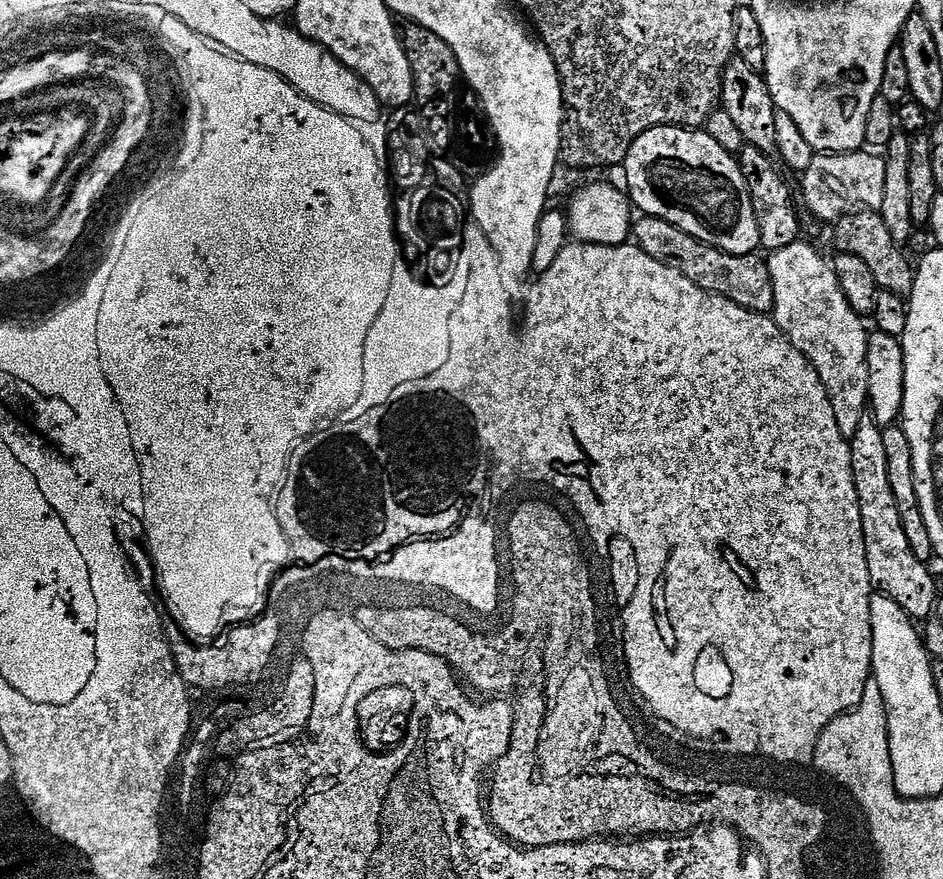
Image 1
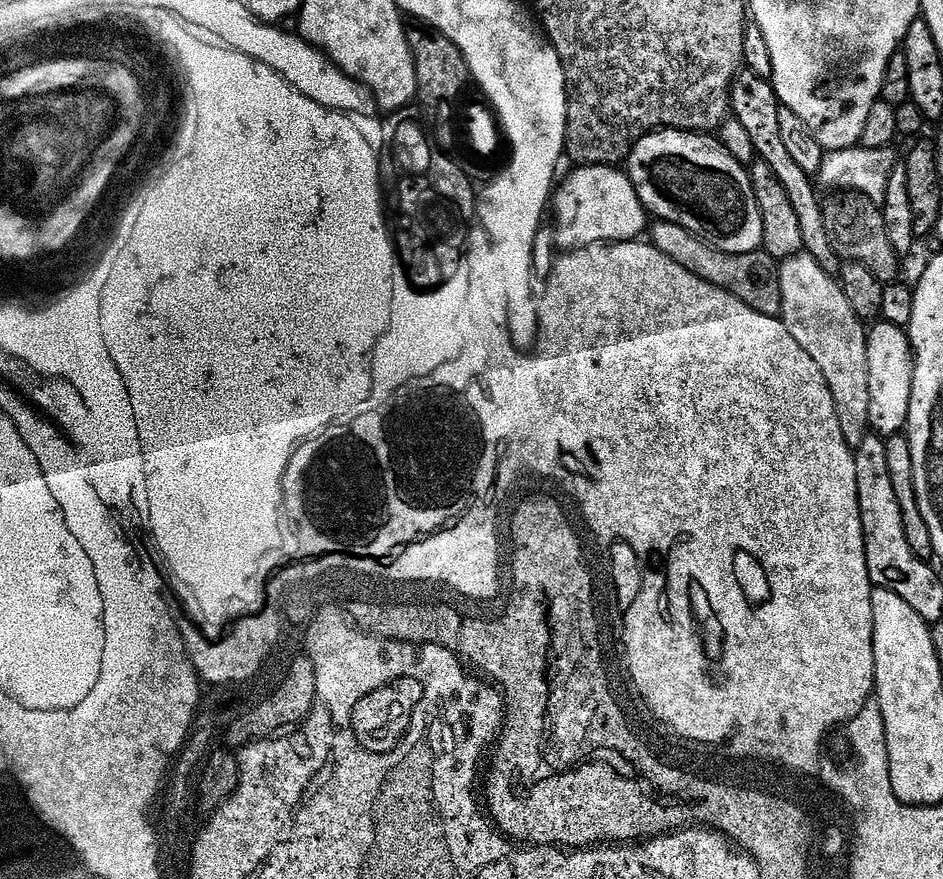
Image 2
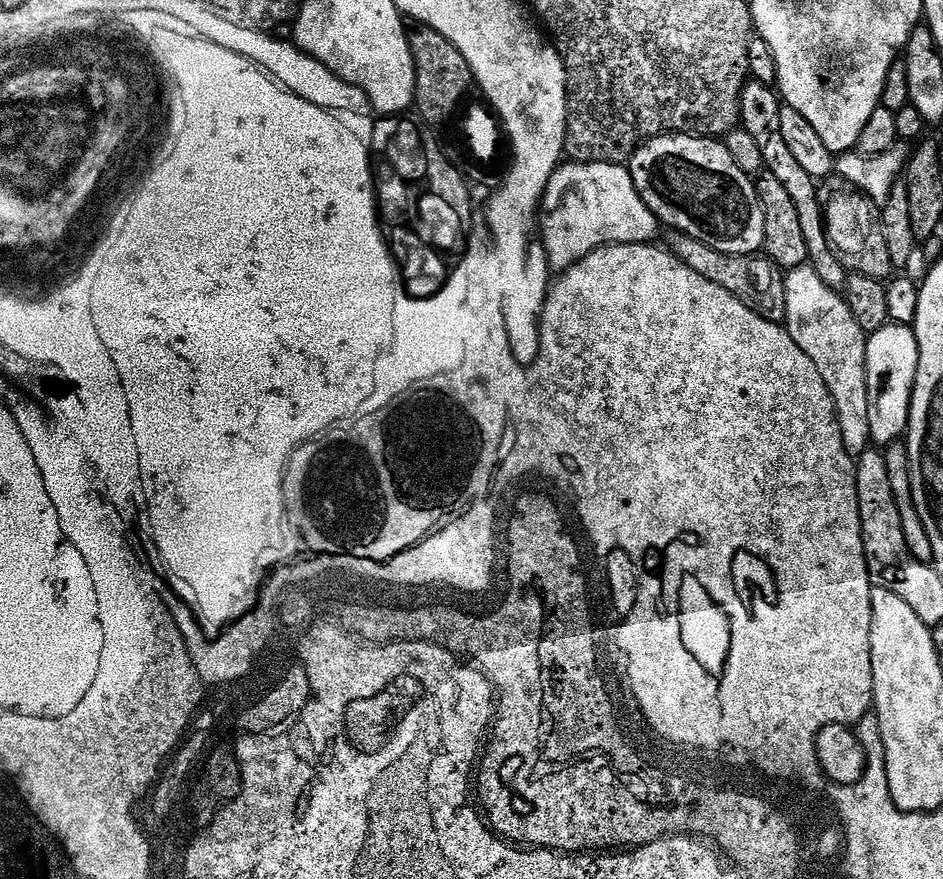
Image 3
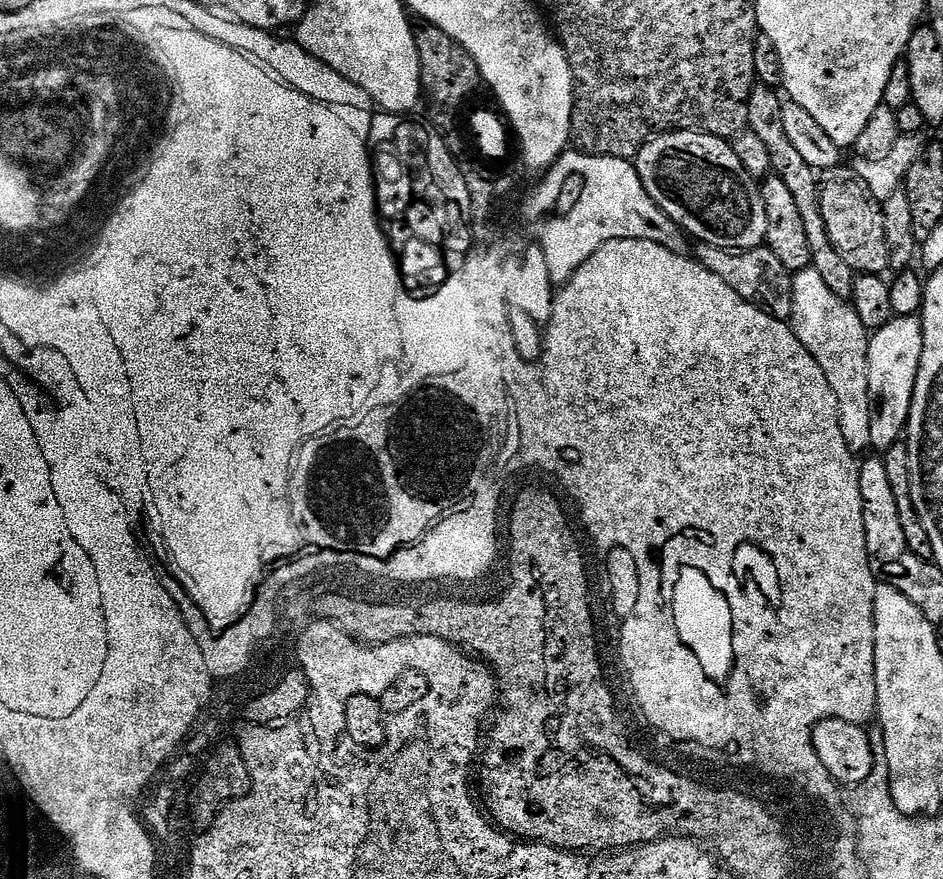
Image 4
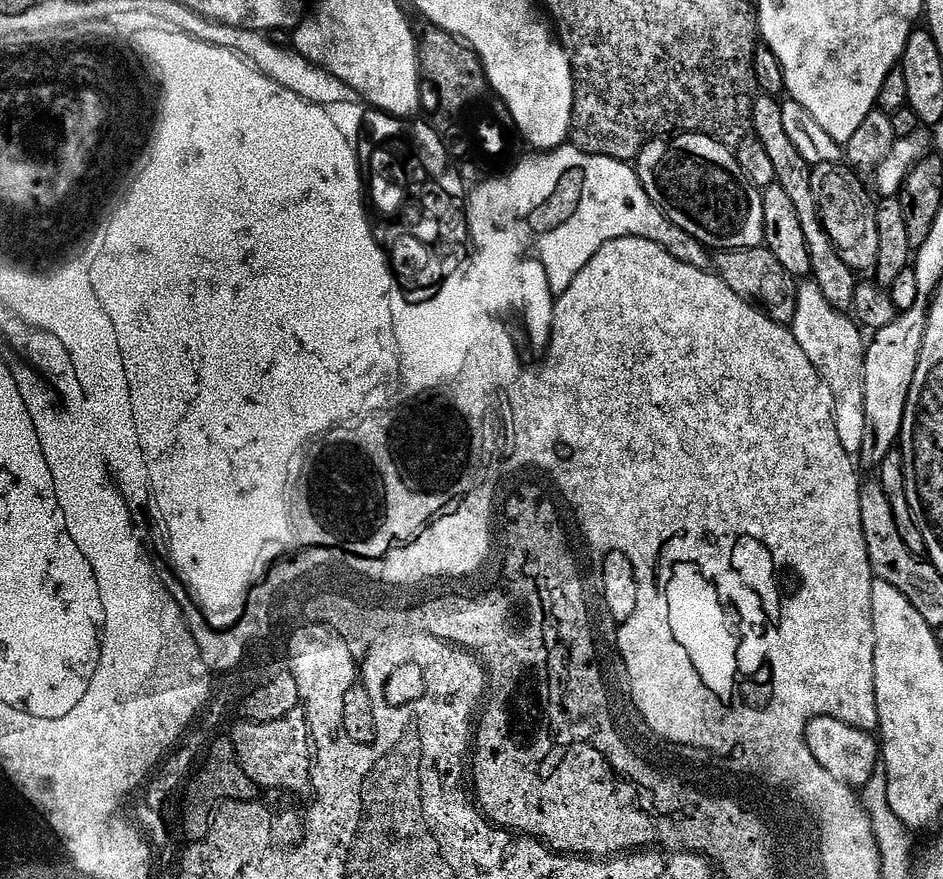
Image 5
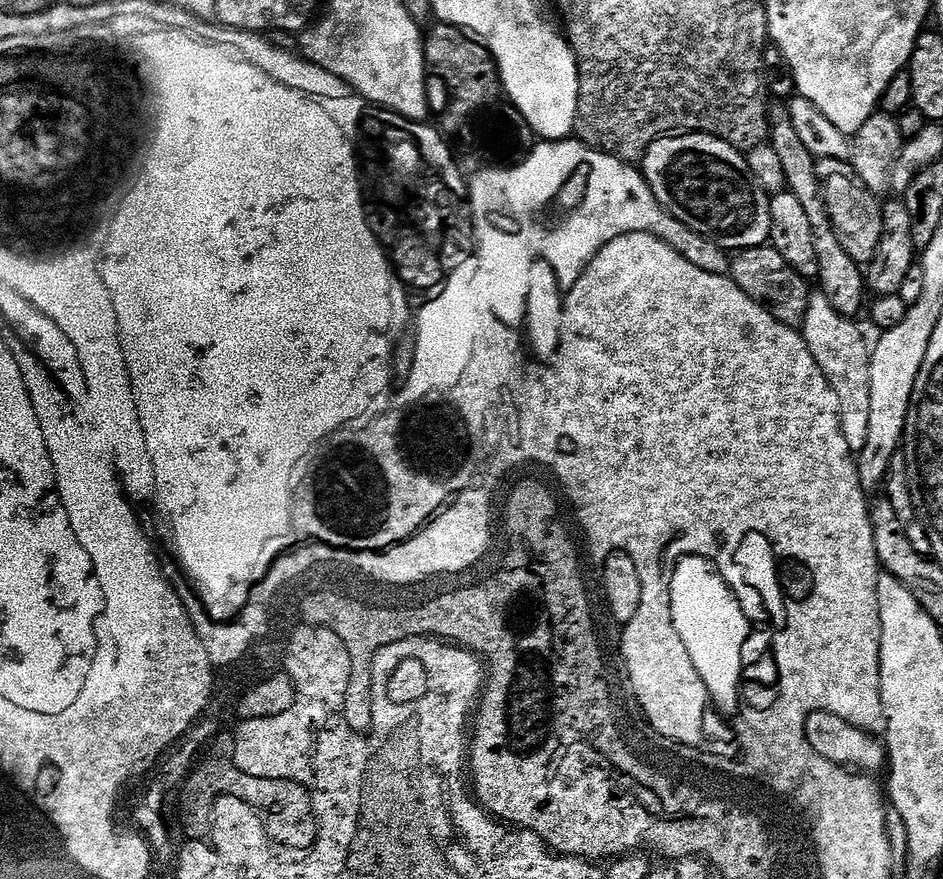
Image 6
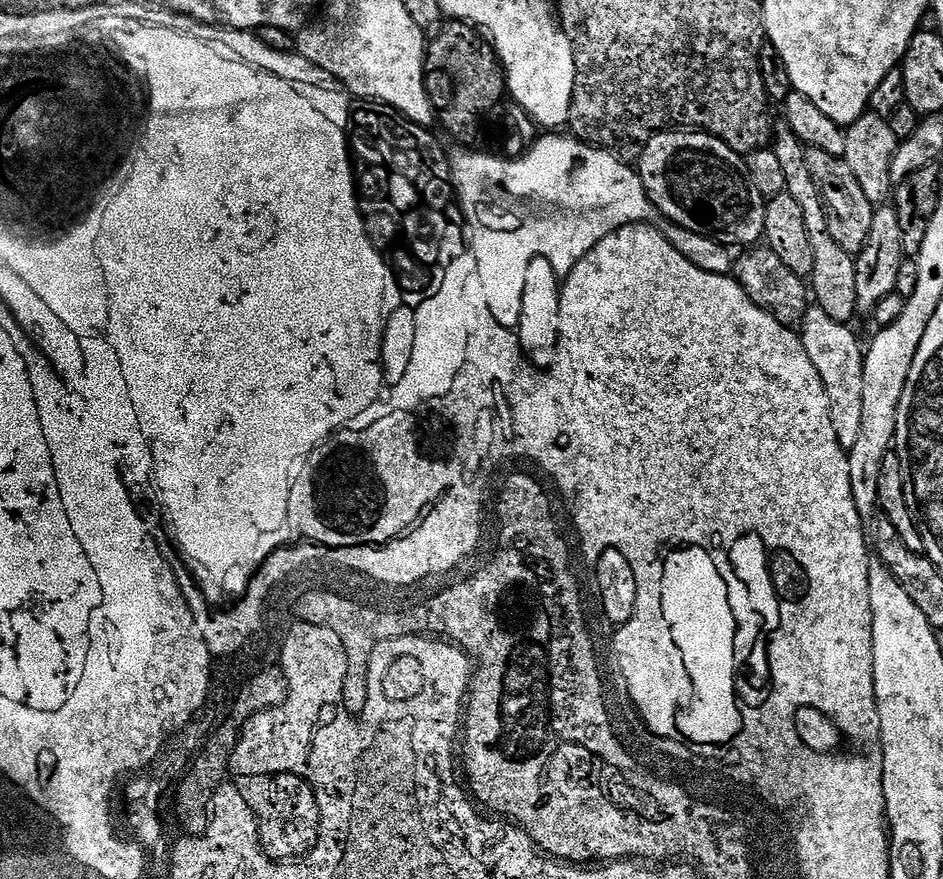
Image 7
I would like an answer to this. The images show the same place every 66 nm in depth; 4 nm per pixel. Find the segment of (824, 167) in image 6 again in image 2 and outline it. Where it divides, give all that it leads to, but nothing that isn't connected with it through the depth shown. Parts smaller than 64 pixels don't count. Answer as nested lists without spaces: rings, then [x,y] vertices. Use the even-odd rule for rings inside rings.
[[[845,192],[841,200],[831,208],[825,207],[826,230],[830,234],[832,249],[839,254],[841,261],[852,261],[868,267],[883,282],[892,282],[900,272],[901,257],[897,256],[890,238],[886,238],[886,222],[881,205],[861,192]]]

